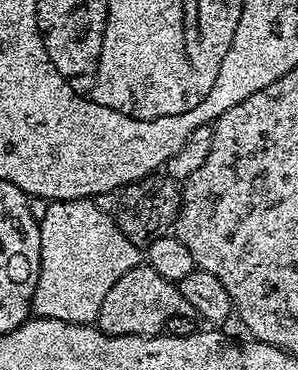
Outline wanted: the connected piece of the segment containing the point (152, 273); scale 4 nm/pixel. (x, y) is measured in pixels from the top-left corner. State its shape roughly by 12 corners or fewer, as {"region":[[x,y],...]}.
{"region":[[149,262],[103,298],[108,336],[159,336],[191,302]]}

